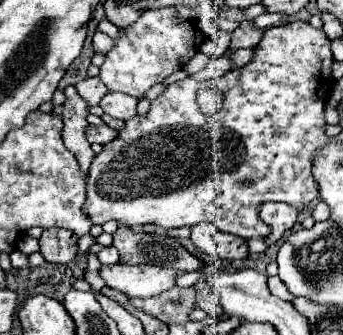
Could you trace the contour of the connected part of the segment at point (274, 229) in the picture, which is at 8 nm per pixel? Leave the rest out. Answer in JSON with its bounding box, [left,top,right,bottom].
[261,202,299,246]

